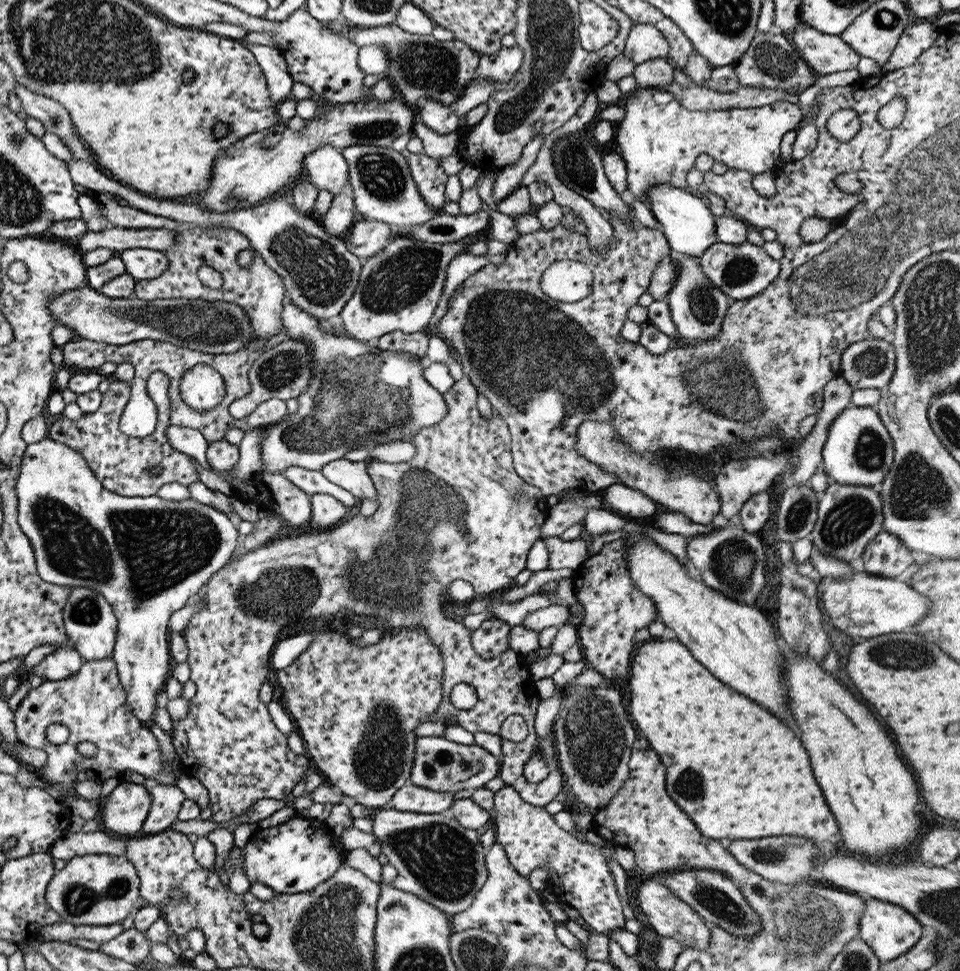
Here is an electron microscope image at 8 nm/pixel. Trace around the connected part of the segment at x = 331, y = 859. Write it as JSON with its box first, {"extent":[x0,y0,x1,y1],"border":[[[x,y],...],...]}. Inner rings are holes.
{"extent":[243,814,345,894],"border":[[[295,814],[280,825],[258,831],[243,847],[247,882],[261,882],[279,894],[295,894],[315,888],[345,864],[343,847],[328,830],[324,822]]]}

